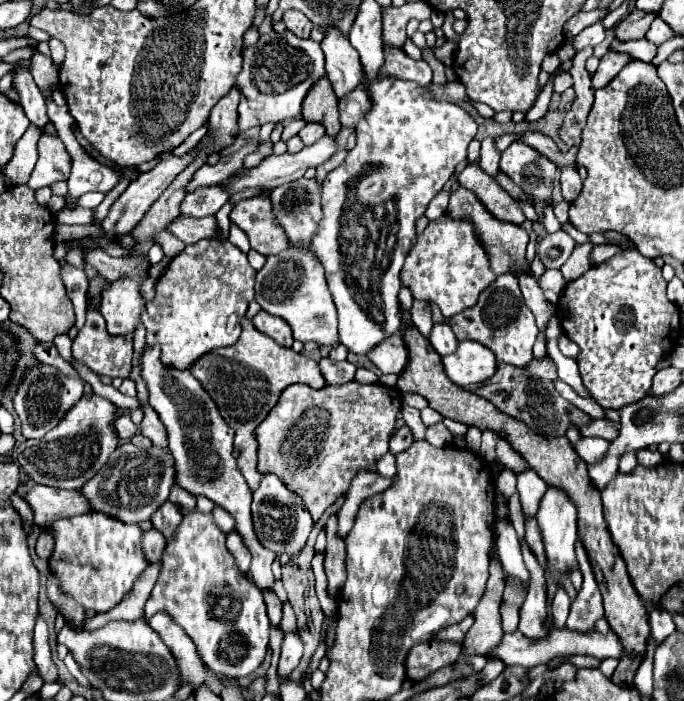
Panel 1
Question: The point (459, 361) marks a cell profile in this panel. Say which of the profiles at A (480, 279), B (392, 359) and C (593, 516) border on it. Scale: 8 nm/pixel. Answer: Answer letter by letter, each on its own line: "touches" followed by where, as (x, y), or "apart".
A: apart
B: apart
C: touches (453, 381)

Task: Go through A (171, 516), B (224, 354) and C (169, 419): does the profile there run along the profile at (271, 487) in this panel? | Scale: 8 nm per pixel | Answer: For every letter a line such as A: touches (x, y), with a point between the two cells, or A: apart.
A: apart
B: touches (259, 484)
C: touches (255, 532)

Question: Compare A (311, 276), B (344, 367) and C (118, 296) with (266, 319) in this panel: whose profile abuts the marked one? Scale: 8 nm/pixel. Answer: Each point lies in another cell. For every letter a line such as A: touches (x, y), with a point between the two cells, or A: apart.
A: touches (282, 320)
B: apart
C: apart

